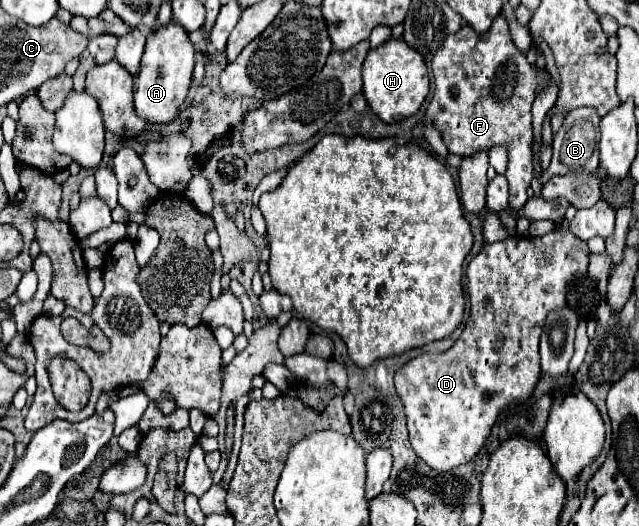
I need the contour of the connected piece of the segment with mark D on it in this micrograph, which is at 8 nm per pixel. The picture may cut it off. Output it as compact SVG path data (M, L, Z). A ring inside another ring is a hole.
M551 230L537 238L507 238L487 244L469 262L465 272L465 294L471 304L469 318L477 318L477 322L469 320L465 324L461 338L451 350L435 356L421 354L395 372L395 388L405 408L409 440L415 454L425 464L439 472L451 472L461 464L473 462L483 450L485 440L491 436L493 424L499 416L511 404L521 404L533 394L541 378L539 338L543 334L547 314L565 306L569 284L587 274L587 264L587 242L561 230Z

